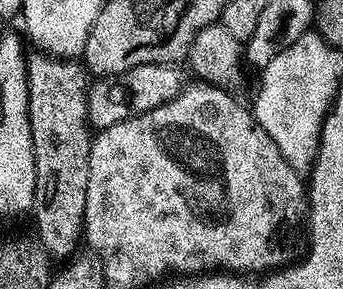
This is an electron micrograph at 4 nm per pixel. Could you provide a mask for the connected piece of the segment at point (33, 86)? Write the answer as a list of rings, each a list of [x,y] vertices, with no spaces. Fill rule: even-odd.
[[[38,49],[32,52],[27,55],[29,129],[33,137],[33,169],[35,170],[33,205],[30,214],[35,215],[34,234],[48,256],[52,260],[67,261],[76,254],[75,246],[83,239],[85,193],[89,189],[89,153],[93,138],[87,117],[89,75],[84,64],[75,59],[59,59],[56,55],[49,55],[46,51]]]

